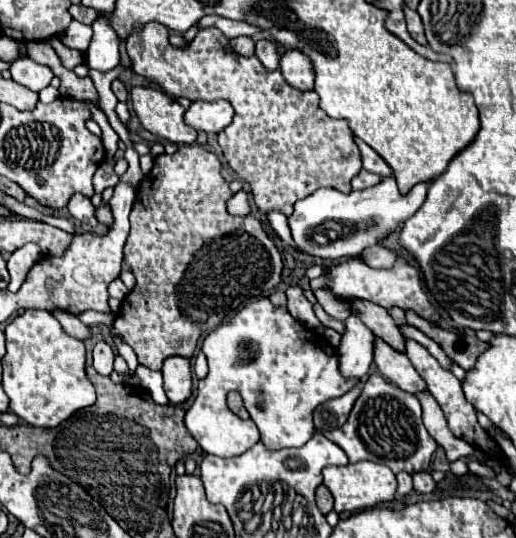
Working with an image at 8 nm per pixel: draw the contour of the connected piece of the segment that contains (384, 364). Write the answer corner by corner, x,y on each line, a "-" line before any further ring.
375,338
373,354
379,372
389,378
395,386
409,394
425,390
425,380
419,376
419,372
413,368
413,364
403,352
395,352
395,348
391,348
387,342

